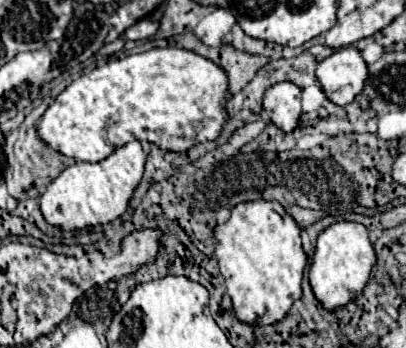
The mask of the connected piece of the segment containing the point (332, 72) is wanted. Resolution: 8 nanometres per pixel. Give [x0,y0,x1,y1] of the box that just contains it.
[316,46,368,106]

